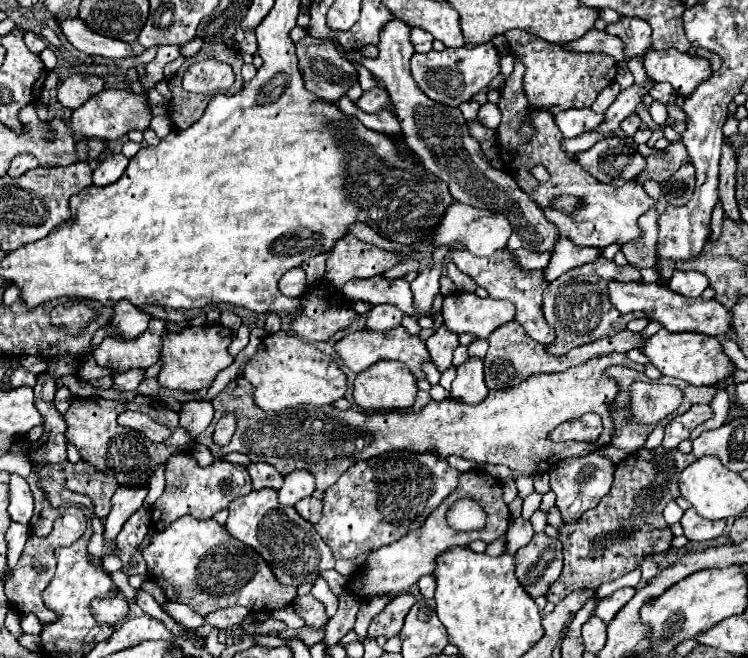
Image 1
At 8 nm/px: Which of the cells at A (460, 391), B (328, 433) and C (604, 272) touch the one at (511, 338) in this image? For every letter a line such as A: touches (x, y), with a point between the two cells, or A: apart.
A: touches (483, 376)
B: touches (558, 372)
C: touches (582, 345)

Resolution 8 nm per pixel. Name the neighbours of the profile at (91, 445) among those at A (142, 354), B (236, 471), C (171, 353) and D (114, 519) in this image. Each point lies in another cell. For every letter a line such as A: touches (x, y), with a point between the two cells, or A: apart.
A: apart
B: touches (174, 455)
C: apart
D: touches (134, 485)

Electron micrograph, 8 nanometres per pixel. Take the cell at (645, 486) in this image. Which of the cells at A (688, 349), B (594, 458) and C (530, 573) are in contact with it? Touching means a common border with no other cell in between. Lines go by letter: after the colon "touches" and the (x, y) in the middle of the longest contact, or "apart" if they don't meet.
A: apart
B: touches (599, 500)
C: touches (562, 566)

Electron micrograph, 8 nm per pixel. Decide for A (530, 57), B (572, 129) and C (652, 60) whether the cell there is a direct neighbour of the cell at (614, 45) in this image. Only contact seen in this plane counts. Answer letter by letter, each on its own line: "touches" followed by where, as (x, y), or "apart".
A: touches (588, 52)
B: apart
C: apart

